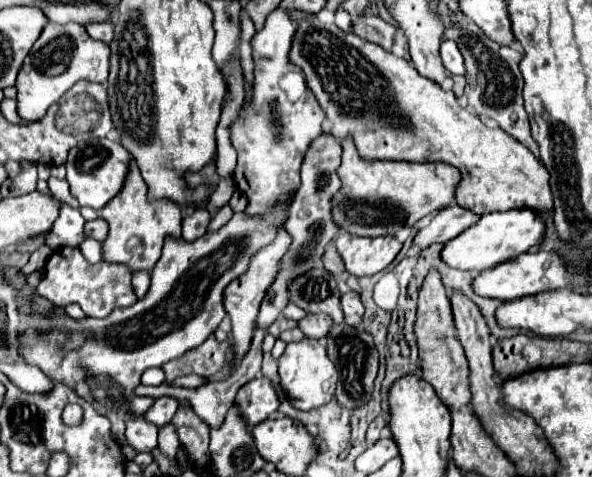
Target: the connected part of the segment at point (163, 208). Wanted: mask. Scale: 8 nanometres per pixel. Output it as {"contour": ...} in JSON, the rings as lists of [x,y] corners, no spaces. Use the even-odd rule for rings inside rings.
{"contour":[[[131,158],[123,192],[101,210],[101,218],[109,222],[109,236],[103,242],[103,260],[127,264],[131,270],[151,270],[161,256],[165,236],[181,236],[183,214],[179,204],[173,200],[149,200],[145,180]]]}

